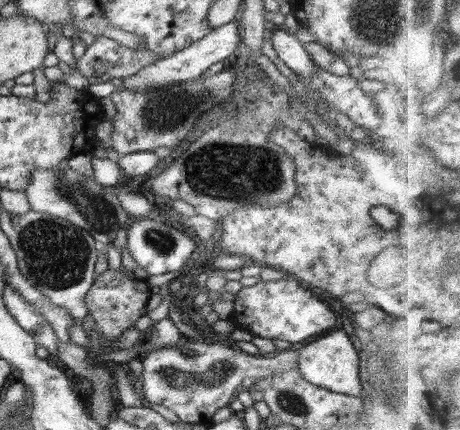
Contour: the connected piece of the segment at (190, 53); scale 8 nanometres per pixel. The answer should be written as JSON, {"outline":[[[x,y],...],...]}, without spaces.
{"outline":[[[236,20],[229,24],[224,24],[213,30],[210,35],[202,38],[202,41],[196,42],[194,45],[186,46],[182,51],[176,52],[171,56],[162,58],[142,68],[137,74],[123,80],[126,90],[130,92],[142,92],[142,90],[152,90],[152,88],[162,88],[168,84],[180,85],[182,82],[194,80],[203,76],[208,68],[218,62],[223,62],[233,58],[240,40],[238,38],[238,26]]]}

